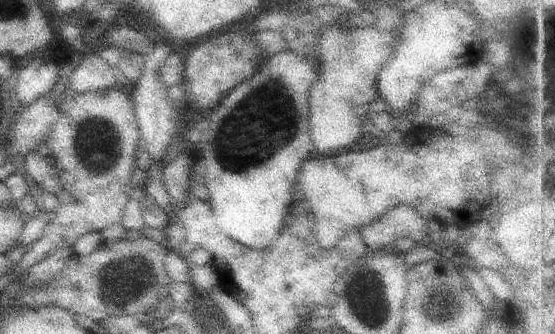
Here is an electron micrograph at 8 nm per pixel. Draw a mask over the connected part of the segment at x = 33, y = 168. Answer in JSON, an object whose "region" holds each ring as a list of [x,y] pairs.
{"region":[[[33,153],[23,159],[20,165],[25,175],[30,177],[42,191],[53,193],[56,196],[62,191],[62,181],[48,158]]]}

